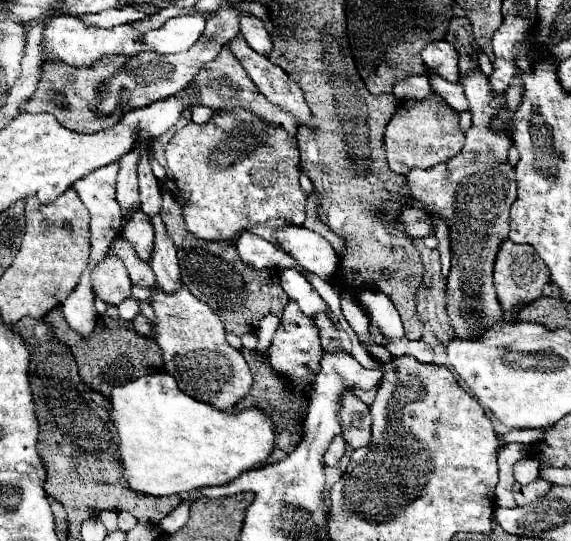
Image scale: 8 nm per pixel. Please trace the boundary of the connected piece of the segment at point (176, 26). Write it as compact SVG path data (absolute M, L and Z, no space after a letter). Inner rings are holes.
M202 16L170 18L164 26L142 34L142 42L160 54L184 52L200 38L200 34L204 32L204 24L206 20Z

